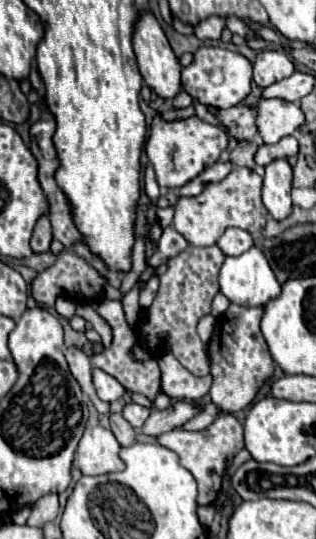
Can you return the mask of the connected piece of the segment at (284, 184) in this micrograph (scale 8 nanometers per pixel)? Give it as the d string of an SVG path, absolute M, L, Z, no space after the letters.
M286 158L272 160L264 174L264 188L262 188L262 202L266 210L276 218L282 220L292 210L290 190L292 190L292 166Z

